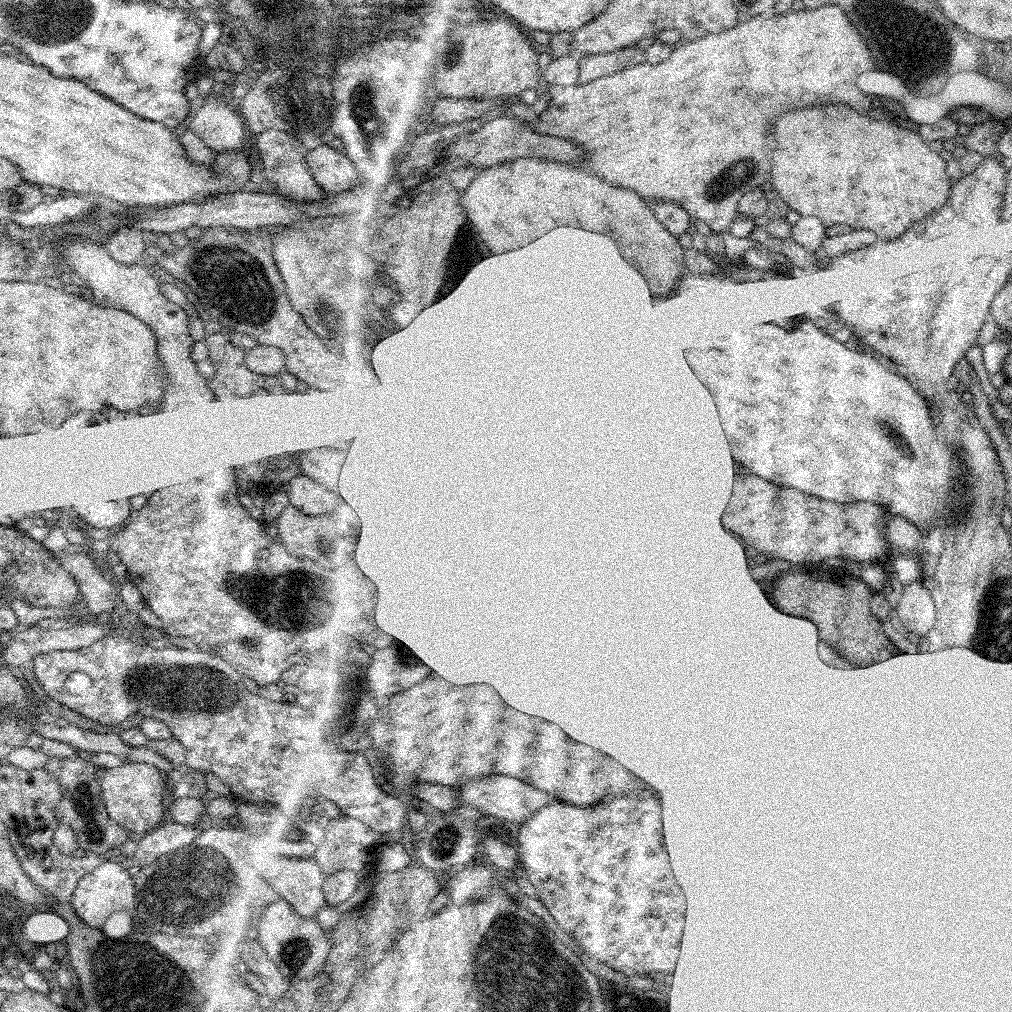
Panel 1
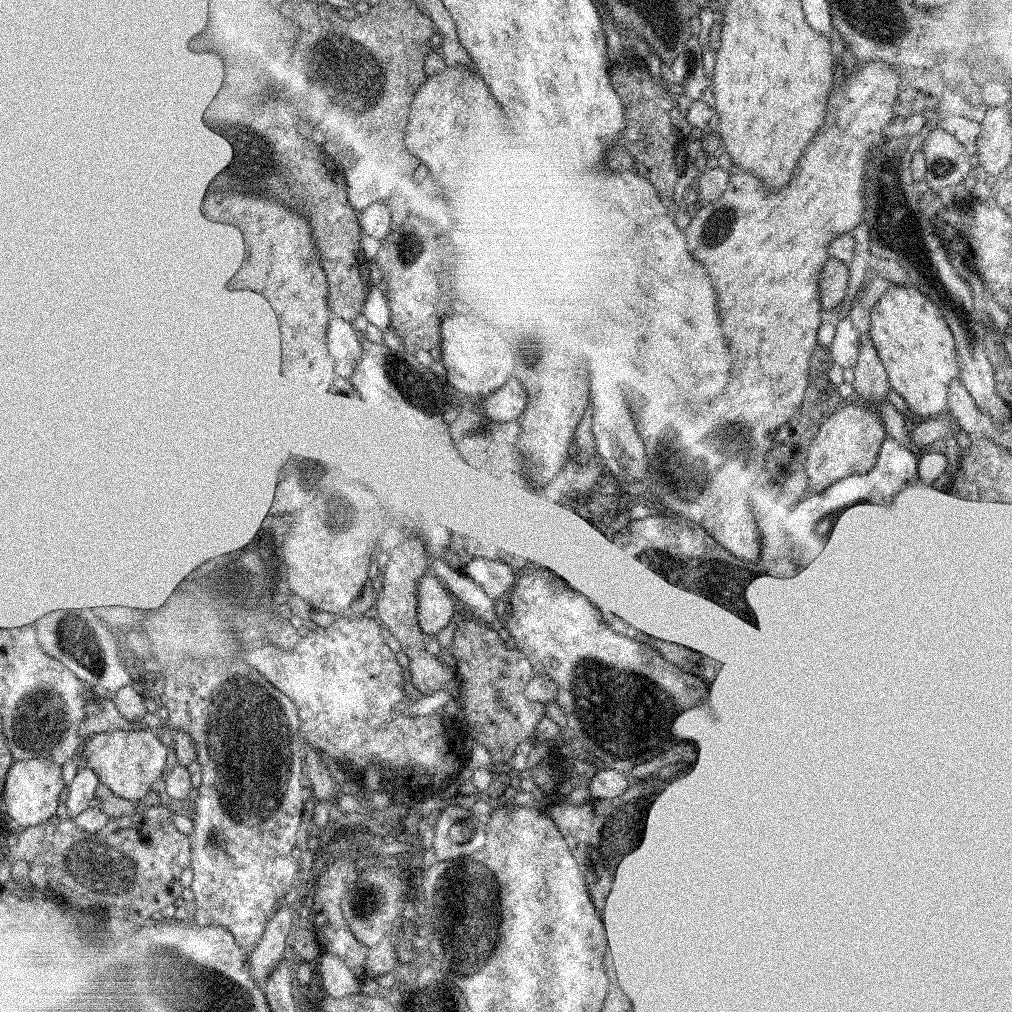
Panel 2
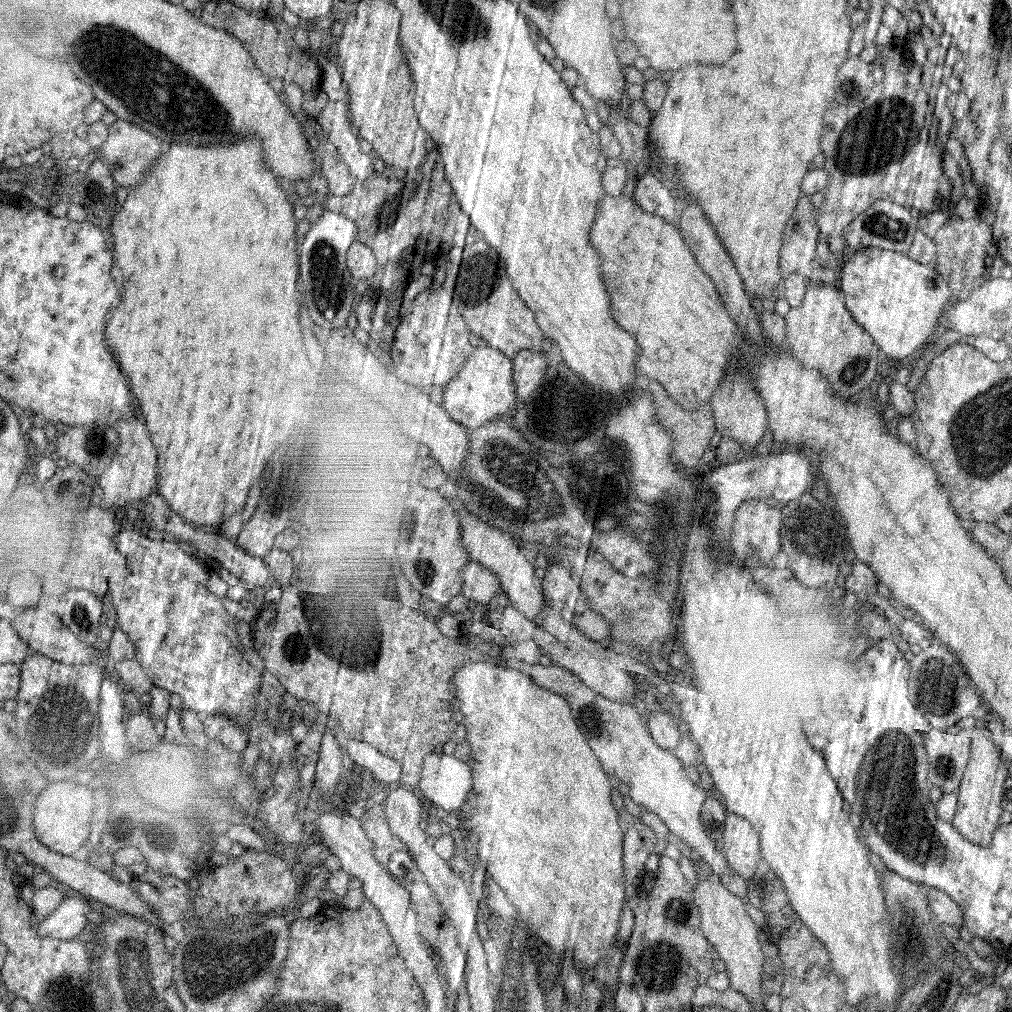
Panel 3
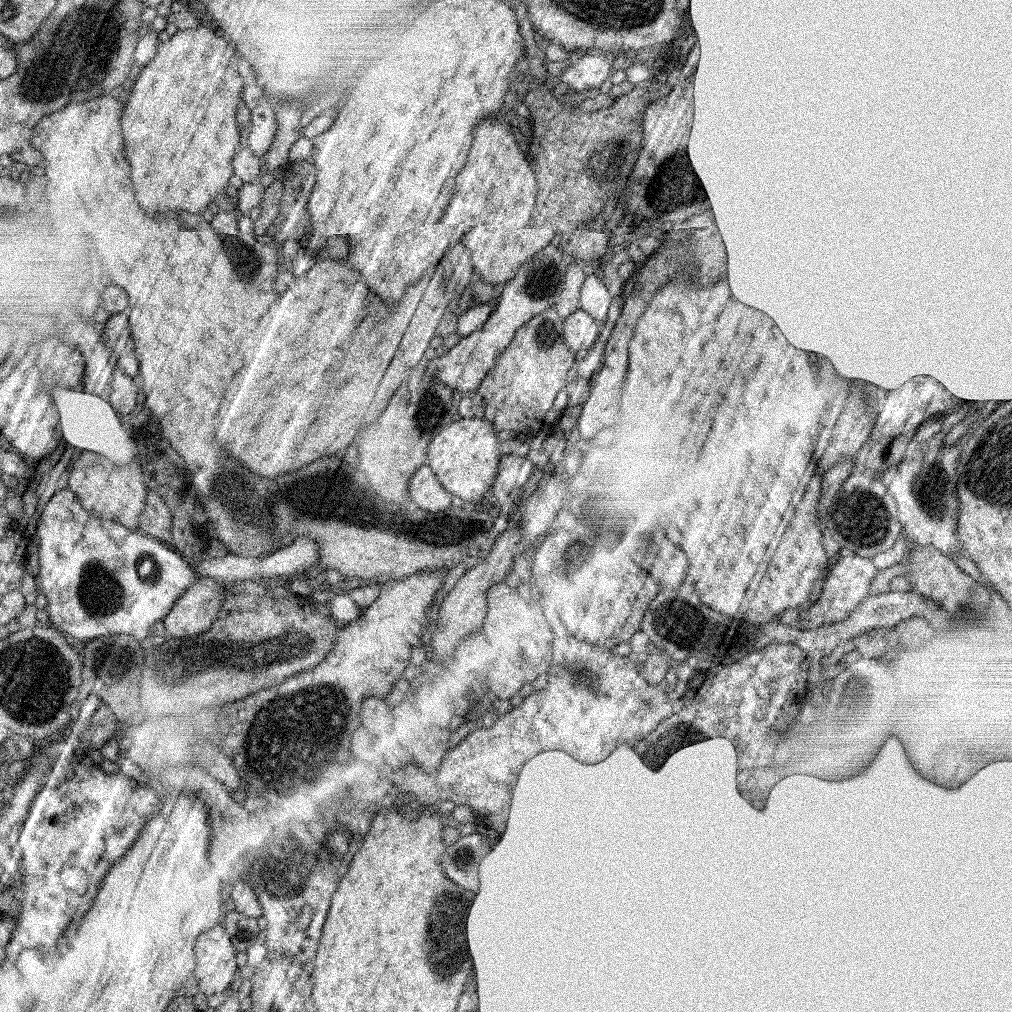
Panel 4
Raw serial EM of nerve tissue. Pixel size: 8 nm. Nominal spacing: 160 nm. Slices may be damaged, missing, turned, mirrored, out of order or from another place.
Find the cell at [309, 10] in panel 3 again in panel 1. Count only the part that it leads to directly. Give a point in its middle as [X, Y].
[915, 611]

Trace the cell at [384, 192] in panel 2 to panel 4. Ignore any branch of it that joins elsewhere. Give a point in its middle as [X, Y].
[594, 298]

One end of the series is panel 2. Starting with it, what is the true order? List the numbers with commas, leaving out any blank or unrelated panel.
2, 4, 1, 3

